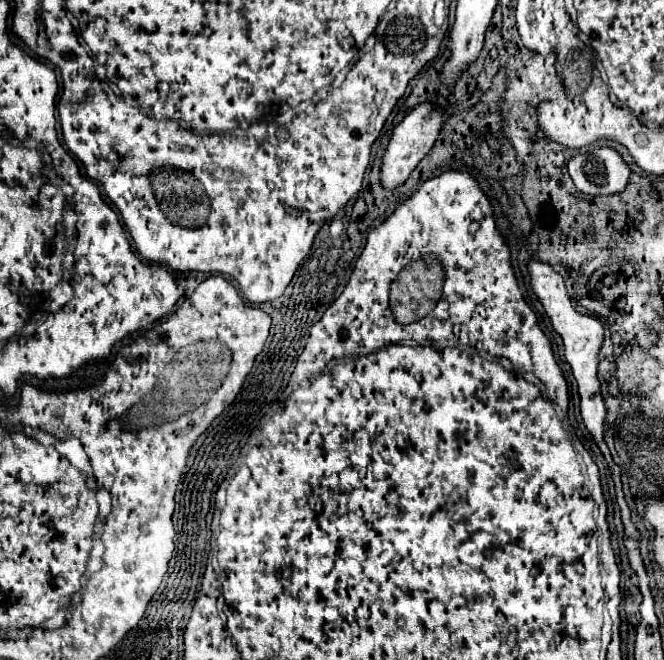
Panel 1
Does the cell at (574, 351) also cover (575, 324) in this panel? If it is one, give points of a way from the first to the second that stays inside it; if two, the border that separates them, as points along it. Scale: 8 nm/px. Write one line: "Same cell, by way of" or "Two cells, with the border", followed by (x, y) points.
Same cell, by way of (571, 339)

